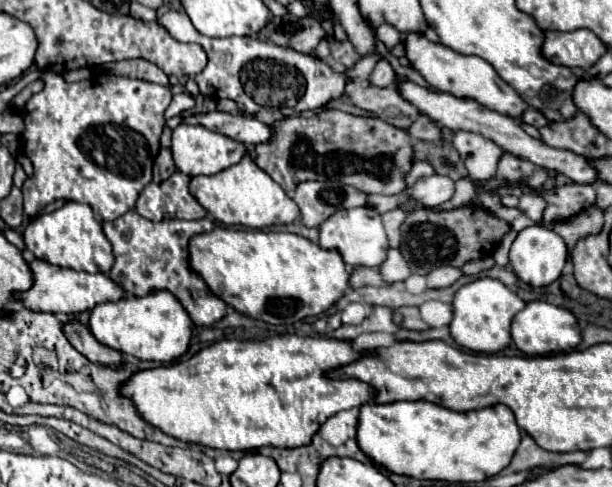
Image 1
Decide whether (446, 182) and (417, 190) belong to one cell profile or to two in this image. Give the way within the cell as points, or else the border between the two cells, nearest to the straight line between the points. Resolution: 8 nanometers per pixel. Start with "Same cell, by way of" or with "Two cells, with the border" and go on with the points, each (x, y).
Same cell, by way of (431, 189)

